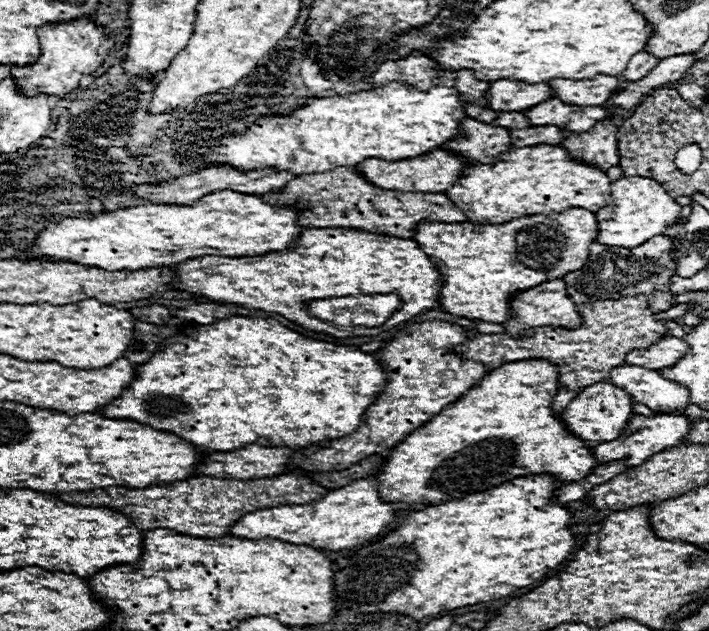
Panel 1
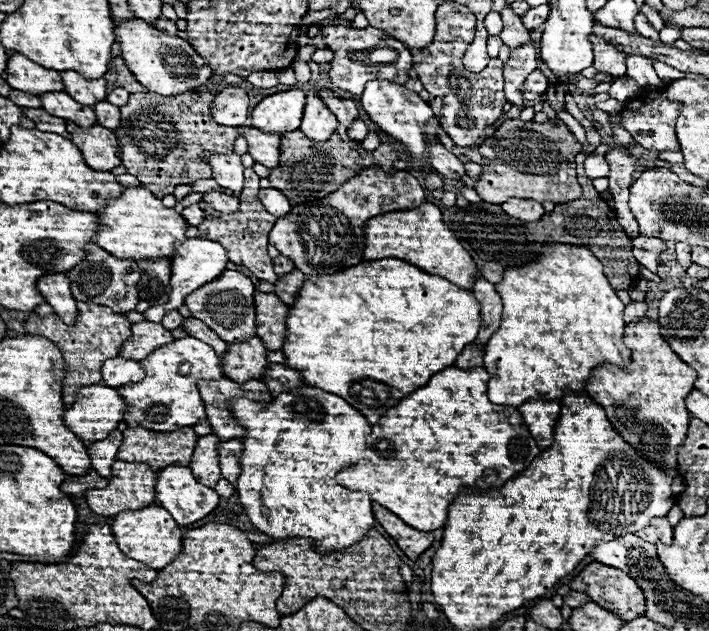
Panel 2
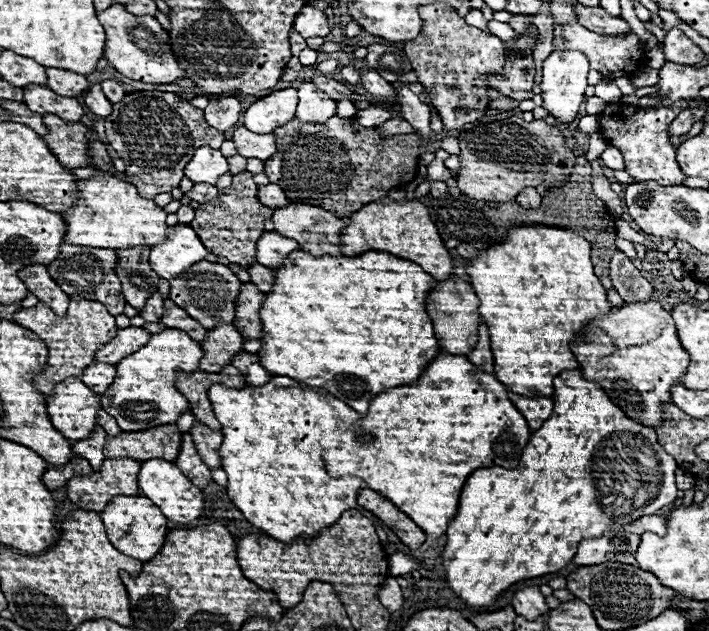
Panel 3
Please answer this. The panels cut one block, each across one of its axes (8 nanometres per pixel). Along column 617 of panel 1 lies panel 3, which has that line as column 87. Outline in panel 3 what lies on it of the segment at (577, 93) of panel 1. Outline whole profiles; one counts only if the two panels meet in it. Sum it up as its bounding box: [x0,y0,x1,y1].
[46,70,88,98]

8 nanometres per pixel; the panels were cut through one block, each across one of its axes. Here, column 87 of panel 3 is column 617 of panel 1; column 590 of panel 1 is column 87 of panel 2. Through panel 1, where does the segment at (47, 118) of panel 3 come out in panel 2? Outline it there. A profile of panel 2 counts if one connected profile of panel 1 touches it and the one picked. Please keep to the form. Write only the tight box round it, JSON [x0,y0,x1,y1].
[66,122,120,172]

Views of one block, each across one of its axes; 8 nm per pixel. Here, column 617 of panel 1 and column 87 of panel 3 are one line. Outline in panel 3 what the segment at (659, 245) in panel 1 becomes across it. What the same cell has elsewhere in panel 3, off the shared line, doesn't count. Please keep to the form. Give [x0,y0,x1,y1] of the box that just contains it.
[48,244,126,316]

